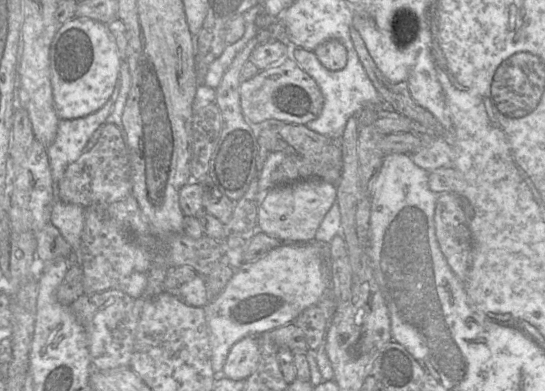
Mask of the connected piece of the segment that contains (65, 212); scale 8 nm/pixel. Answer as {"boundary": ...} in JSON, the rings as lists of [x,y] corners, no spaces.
{"boundary":[[[56,199],[51,208],[50,222],[58,228],[73,252],[78,252],[84,228],[85,207]]]}

